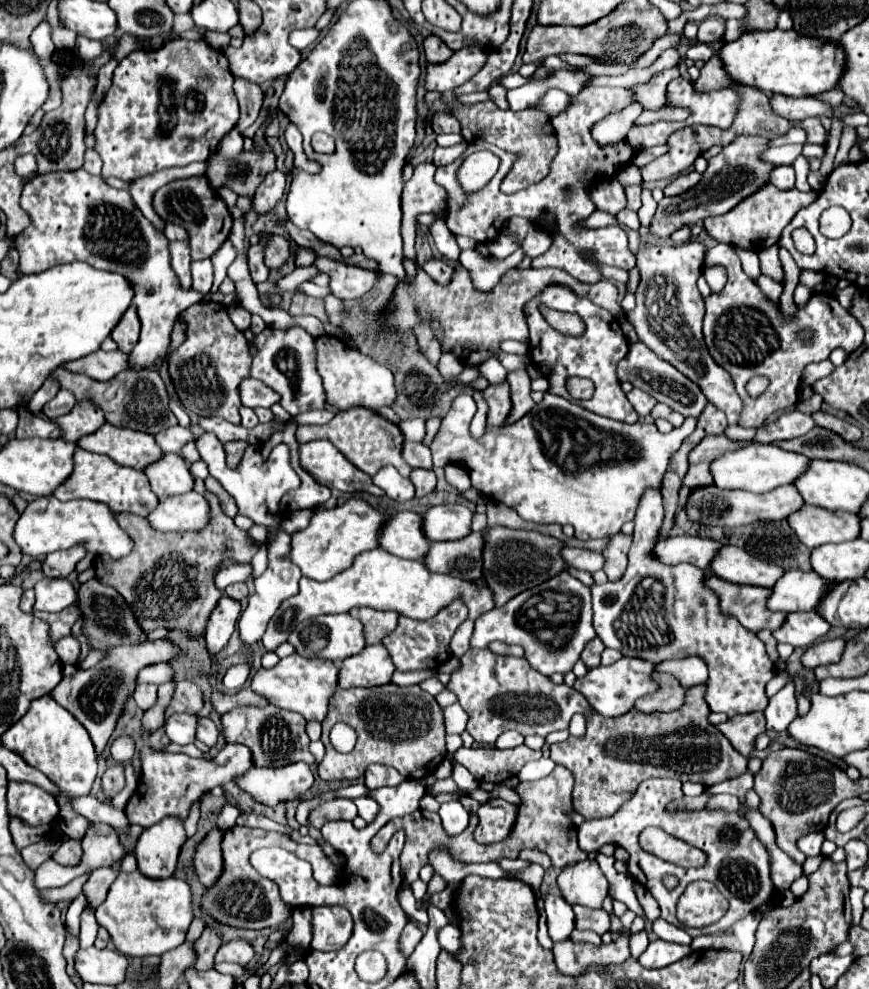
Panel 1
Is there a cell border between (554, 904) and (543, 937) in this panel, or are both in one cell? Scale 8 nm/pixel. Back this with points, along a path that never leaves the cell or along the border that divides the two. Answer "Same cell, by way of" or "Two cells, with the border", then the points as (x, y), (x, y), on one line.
Two cells, with the border (543, 908), (546, 911), (548, 933), (550, 934), (552, 941), (554, 942)

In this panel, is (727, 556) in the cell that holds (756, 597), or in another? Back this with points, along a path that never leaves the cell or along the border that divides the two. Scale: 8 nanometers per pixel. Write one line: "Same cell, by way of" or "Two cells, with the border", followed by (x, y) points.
Two cells, with the border (709, 570), (714, 575), (716, 575), (716, 577), (722, 578), (724, 581), (736, 585), (751, 585), (756, 587), (771, 588)

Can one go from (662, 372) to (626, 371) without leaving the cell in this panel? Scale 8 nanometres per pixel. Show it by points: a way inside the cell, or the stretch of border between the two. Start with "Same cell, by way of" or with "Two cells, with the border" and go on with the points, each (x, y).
Same cell, by way of (644, 364)

